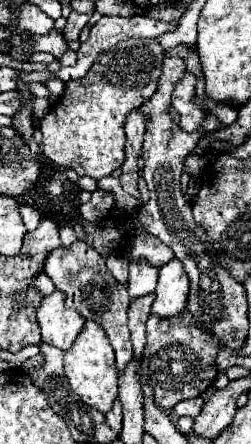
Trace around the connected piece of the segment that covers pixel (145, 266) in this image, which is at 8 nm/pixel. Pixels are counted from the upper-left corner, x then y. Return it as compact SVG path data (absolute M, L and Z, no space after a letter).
M146 259L130 261L130 277L128 277L128 293L130 297L142 297L144 293L152 293L158 281L158 267L150 265Z

